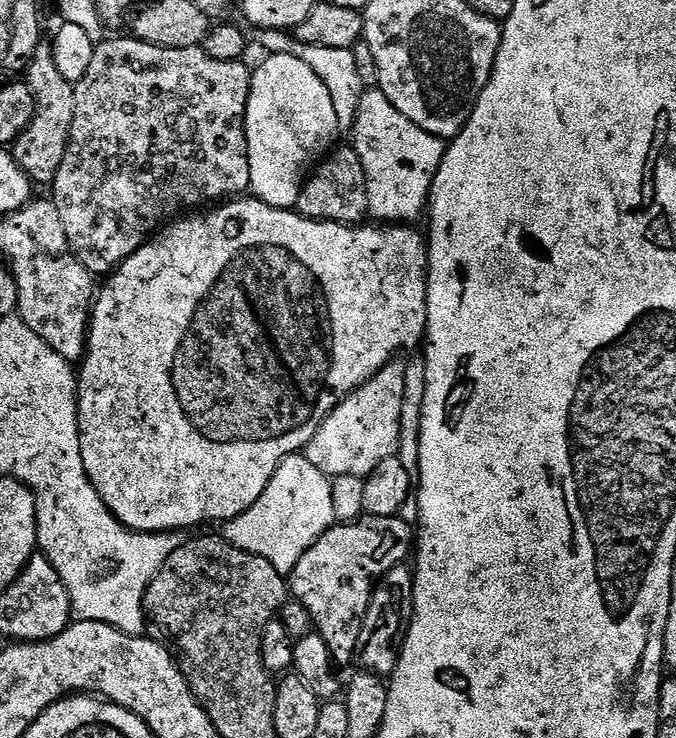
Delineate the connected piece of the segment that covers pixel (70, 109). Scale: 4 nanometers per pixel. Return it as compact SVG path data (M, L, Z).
M41 43L33 54L32 63L26 71L26 84L36 97L36 111L25 131L16 139L14 155L29 180L37 185L51 185L68 154L68 142L72 139L76 113L76 88L69 80L62 78L62 74L58 74L51 43Z

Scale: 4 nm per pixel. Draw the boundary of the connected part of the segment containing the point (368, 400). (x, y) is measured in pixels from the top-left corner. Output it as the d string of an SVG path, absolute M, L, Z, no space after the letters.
M393 359L364 385L344 399L308 443L306 455L310 466L318 466L330 478L358 476L366 478L382 462L393 459L400 450L400 423L403 395L406 392L407 363Z

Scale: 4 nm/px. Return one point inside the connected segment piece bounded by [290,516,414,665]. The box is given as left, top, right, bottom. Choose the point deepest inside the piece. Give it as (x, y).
(334, 580)

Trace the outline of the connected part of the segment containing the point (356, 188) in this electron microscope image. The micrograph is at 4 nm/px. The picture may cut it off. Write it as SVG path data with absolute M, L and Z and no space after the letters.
M355 147L338 148L309 175L300 191L295 211L308 220L329 220L332 224L356 226L363 221L360 220L363 216L369 215L366 170Z

